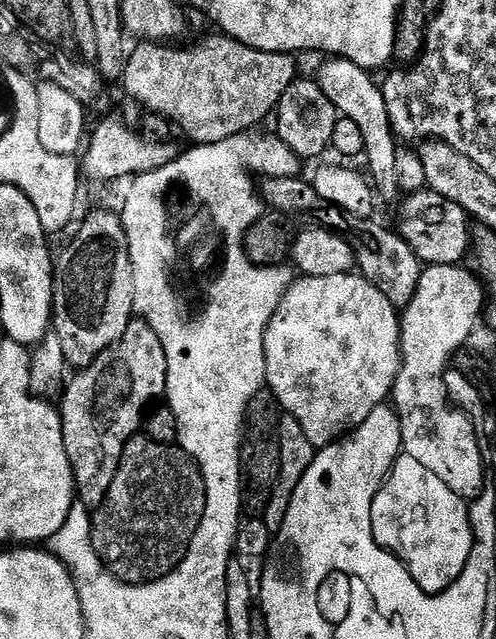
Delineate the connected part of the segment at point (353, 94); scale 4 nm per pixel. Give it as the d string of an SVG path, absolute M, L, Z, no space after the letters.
M343 60L325 62L328 63L321 68L320 75L318 75L322 92L326 92L328 99L332 101L343 117L354 120L354 124L358 124L364 141L363 157L368 158L368 170L372 173L372 176L370 175L371 185L381 199L384 197L386 201L392 202L402 194L399 186L398 156L396 154L398 138L390 124L383 89L379 85L376 87L376 82L372 79L375 77L369 71L358 68L352 62Z

